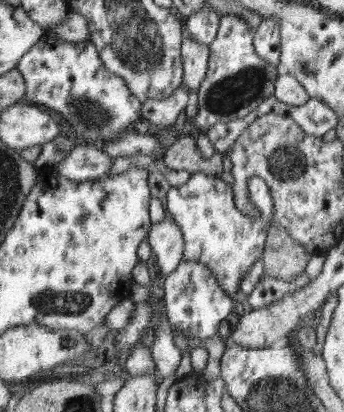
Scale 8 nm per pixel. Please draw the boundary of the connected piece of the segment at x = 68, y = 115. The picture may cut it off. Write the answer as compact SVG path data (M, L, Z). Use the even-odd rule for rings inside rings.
M44 32L32 49L26 53L16 67L21 75L24 75L25 82L28 83L28 93L25 99L28 104L45 106L61 116L64 124L64 132L80 144L94 145L104 151L104 144L116 140L123 135L125 127L135 123L137 119L143 118L143 104L131 91L127 89L124 79L120 75L112 74L108 67L104 65L104 60L100 58L99 52L94 48L95 44L87 39L81 44L77 42L63 42L55 38L53 34Z

